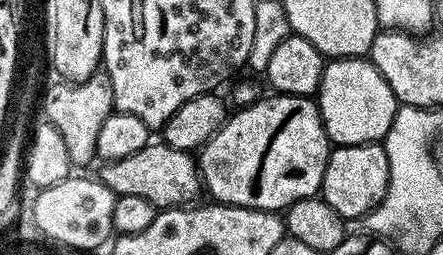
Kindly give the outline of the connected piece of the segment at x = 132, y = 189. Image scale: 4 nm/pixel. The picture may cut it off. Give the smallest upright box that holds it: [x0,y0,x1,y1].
[101,141,201,209]

